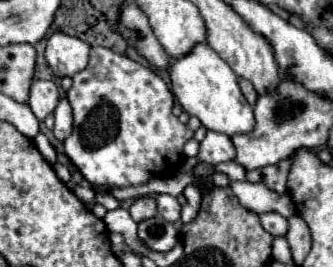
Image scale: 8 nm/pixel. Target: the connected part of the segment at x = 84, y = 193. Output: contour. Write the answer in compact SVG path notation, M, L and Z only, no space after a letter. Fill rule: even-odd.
M77 185L73 189L75 195L85 204L88 209L92 209L95 205L94 196L95 192L92 189L85 188Z

